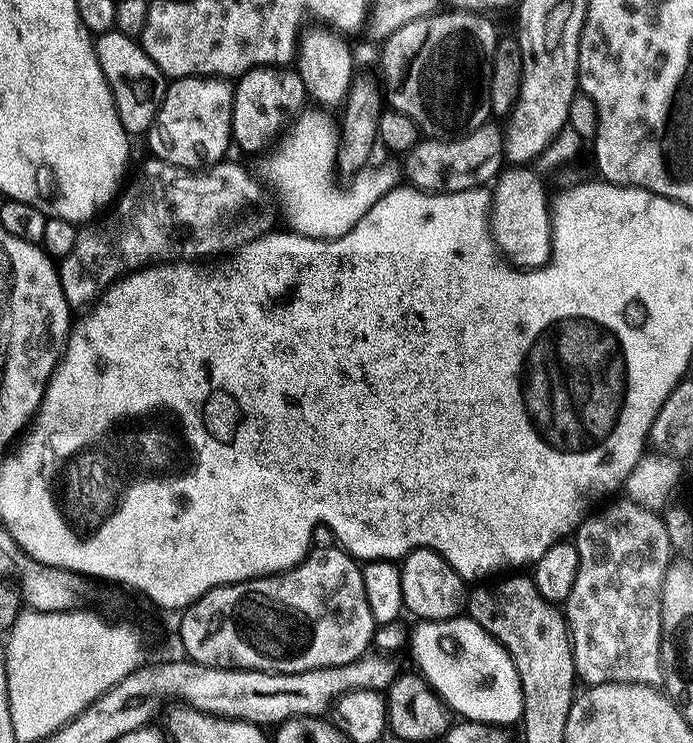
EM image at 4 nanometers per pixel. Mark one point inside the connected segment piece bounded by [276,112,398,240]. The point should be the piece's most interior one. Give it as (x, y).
(304, 167)

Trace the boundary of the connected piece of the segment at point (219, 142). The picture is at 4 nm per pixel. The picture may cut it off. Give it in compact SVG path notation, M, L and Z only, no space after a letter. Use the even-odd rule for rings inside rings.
M187 76L172 80L164 89L164 97L156 121L146 133L153 157L173 164L175 168L200 170L221 163L232 138L232 94L234 88L227 79L211 76Z

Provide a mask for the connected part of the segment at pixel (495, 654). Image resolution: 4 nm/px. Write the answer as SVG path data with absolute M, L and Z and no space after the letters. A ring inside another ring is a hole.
M464 614L454 617L453 620L425 620L415 626L417 628L412 628L410 632L412 660L420 667L419 675L457 717L491 726L515 725L519 721L522 714L522 690L518 670L508 657L507 650L489 632L484 632L478 622Z

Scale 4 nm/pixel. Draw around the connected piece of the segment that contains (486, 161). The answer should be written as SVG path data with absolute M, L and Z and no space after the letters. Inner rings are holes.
M492 127L479 128L455 140L421 139L403 157L407 183L422 192L457 192L491 181L497 175L496 159L499 161L504 154L501 129Z

